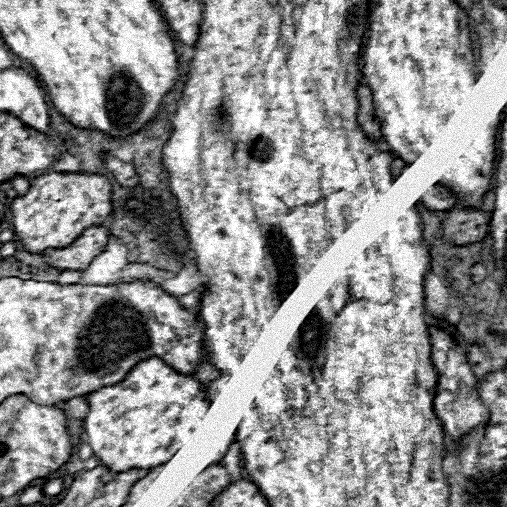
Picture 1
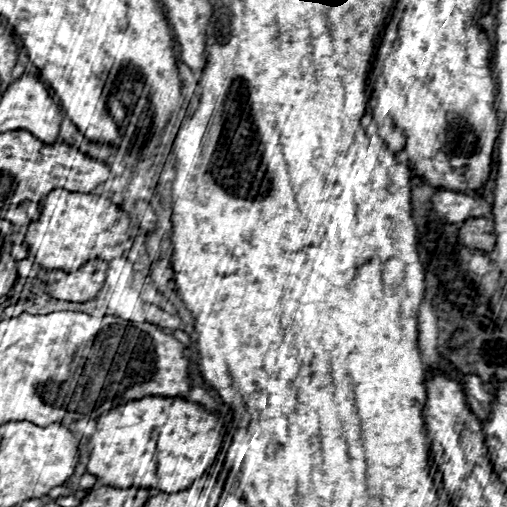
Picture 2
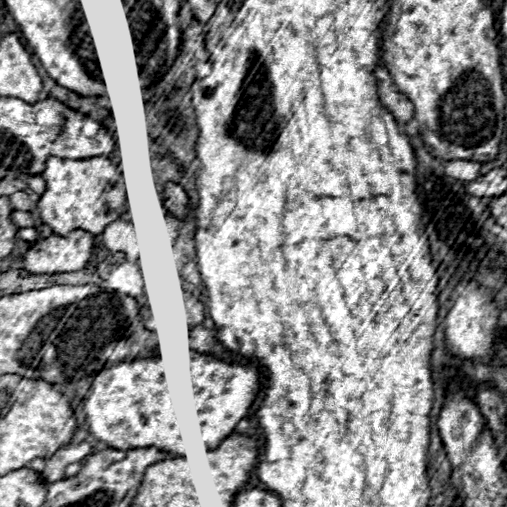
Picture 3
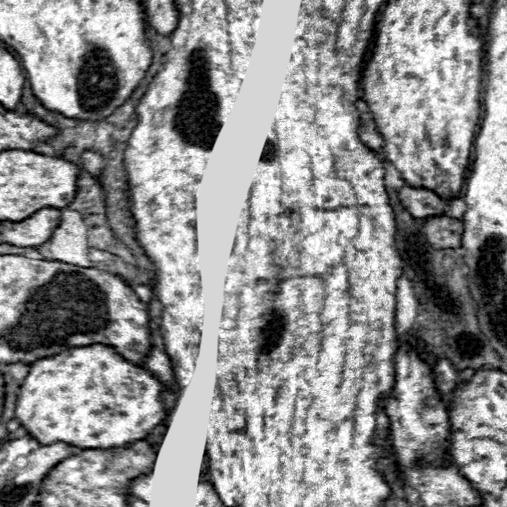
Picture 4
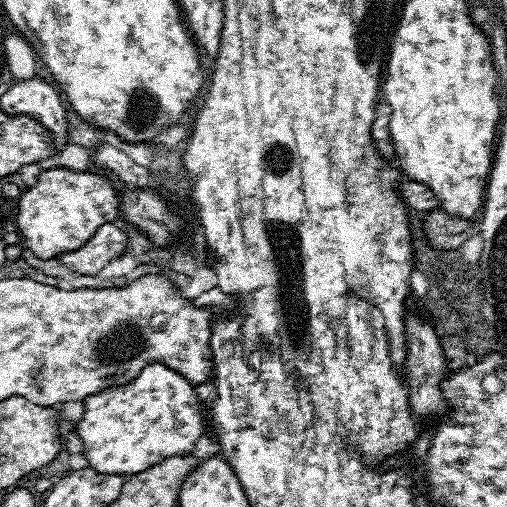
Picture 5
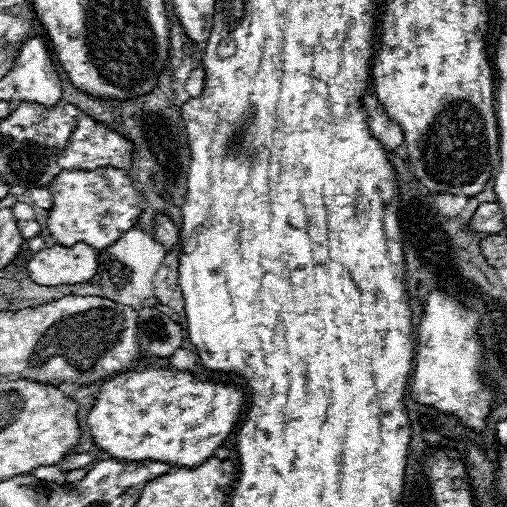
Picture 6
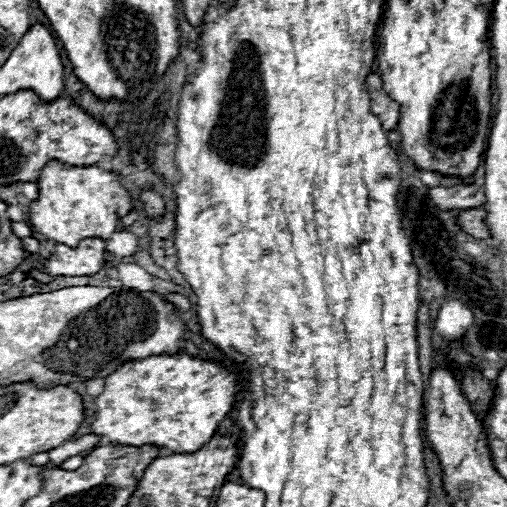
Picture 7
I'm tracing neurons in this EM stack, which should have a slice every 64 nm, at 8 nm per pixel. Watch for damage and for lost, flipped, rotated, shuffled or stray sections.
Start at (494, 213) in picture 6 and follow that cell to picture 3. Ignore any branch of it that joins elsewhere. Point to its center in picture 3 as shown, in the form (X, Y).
(496, 184)

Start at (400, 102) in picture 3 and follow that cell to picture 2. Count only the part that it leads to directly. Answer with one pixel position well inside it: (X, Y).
(395, 140)

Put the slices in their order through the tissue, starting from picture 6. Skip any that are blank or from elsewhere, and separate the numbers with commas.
6, 3, 7, 2, 4, 1, 5

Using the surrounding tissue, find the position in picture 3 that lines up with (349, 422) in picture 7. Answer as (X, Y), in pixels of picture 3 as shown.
(363, 421)

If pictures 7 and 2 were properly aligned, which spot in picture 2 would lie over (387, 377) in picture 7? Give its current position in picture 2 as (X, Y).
(389, 392)

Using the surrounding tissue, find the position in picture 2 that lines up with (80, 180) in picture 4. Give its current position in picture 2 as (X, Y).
(127, 228)

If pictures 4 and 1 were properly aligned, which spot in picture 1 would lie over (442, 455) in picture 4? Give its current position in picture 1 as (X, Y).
(493, 449)

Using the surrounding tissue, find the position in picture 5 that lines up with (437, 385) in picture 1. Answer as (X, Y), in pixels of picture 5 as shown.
(415, 382)

